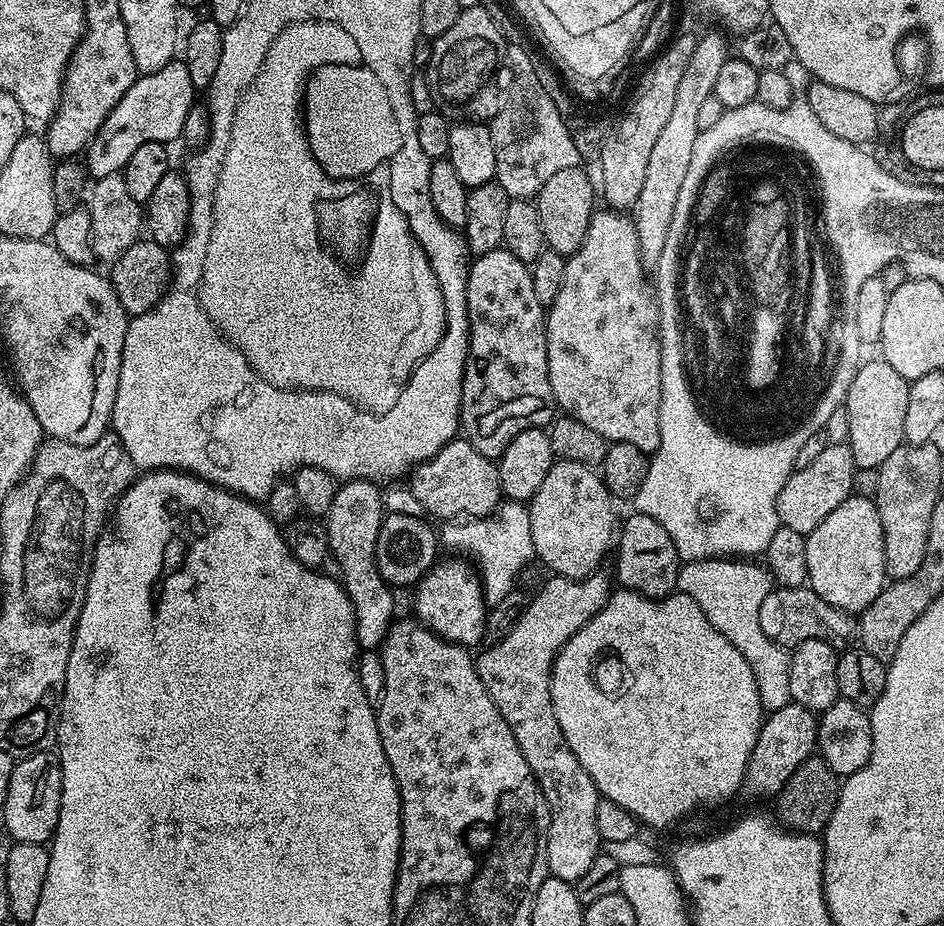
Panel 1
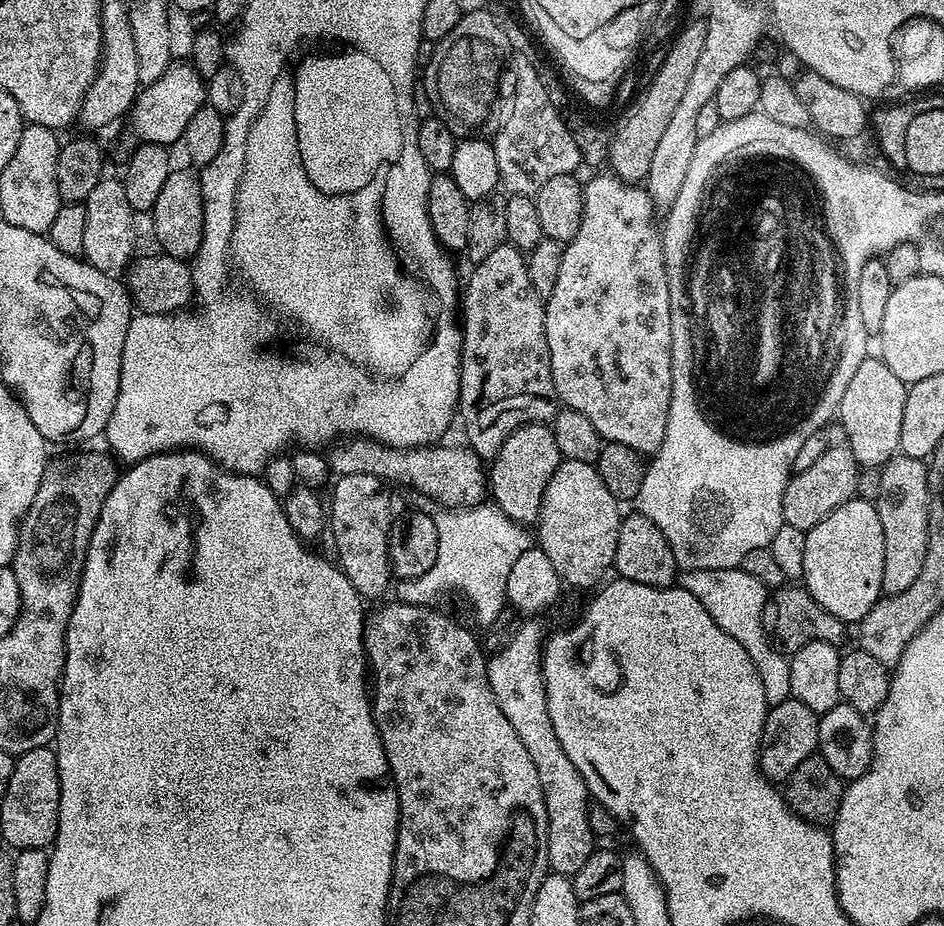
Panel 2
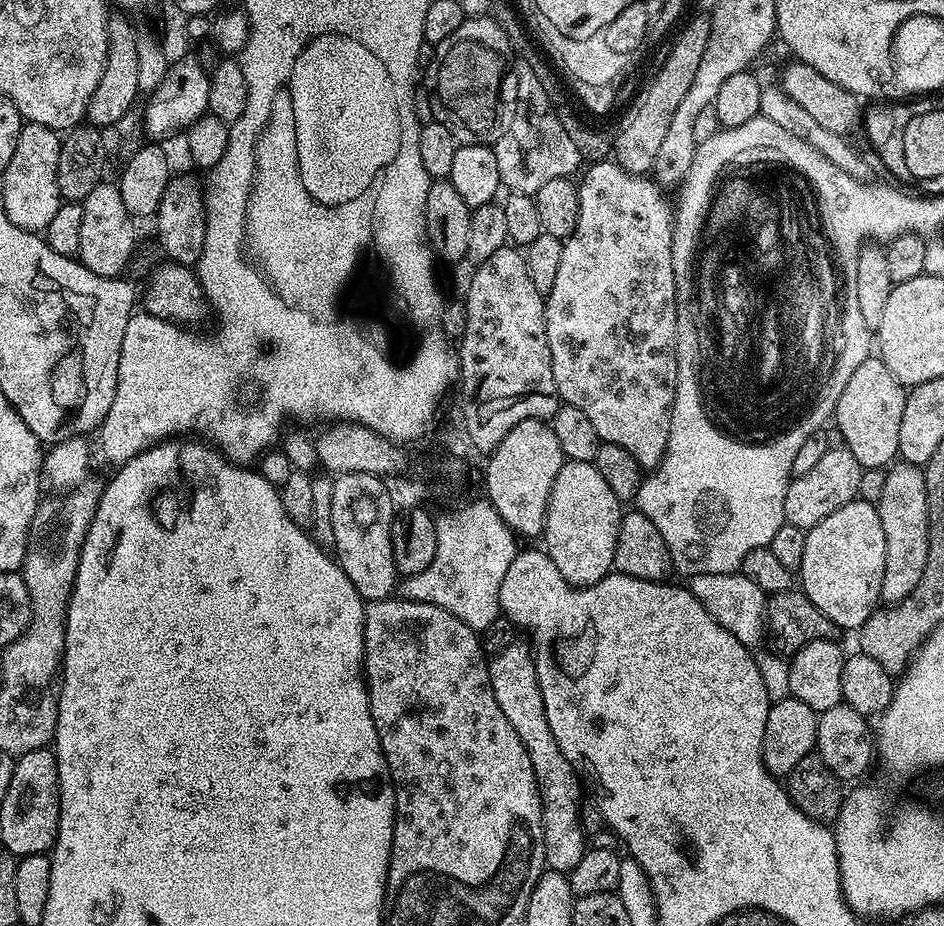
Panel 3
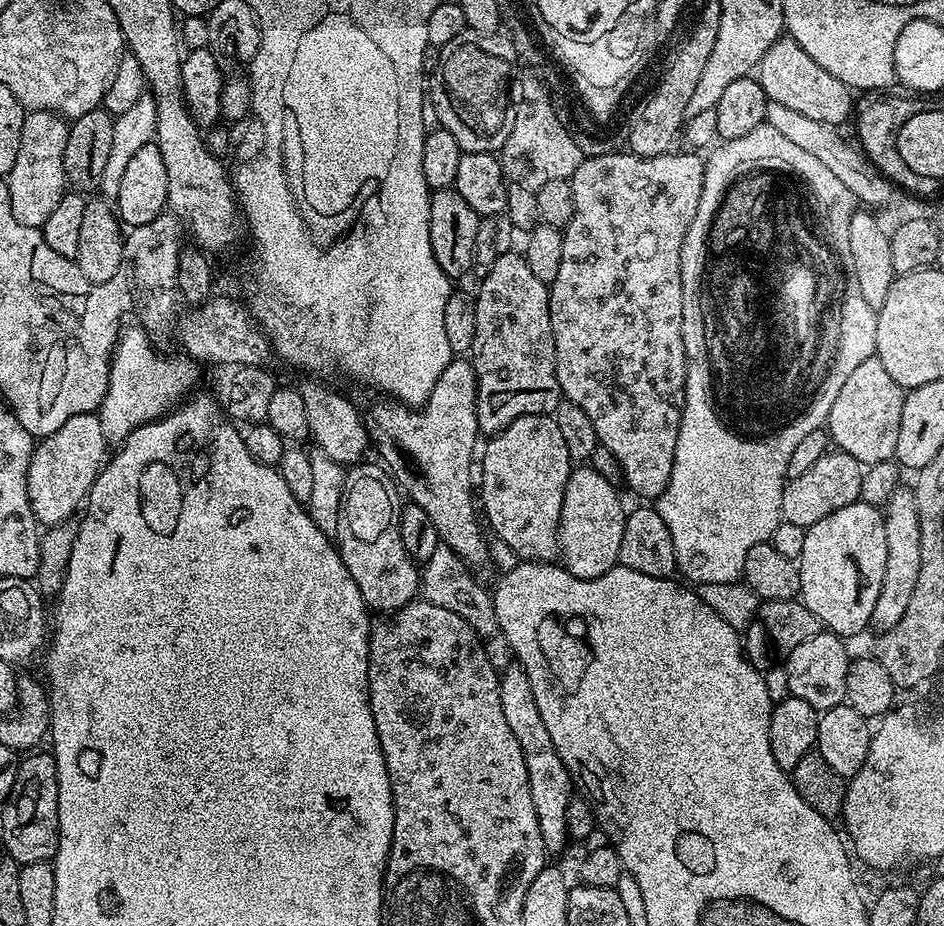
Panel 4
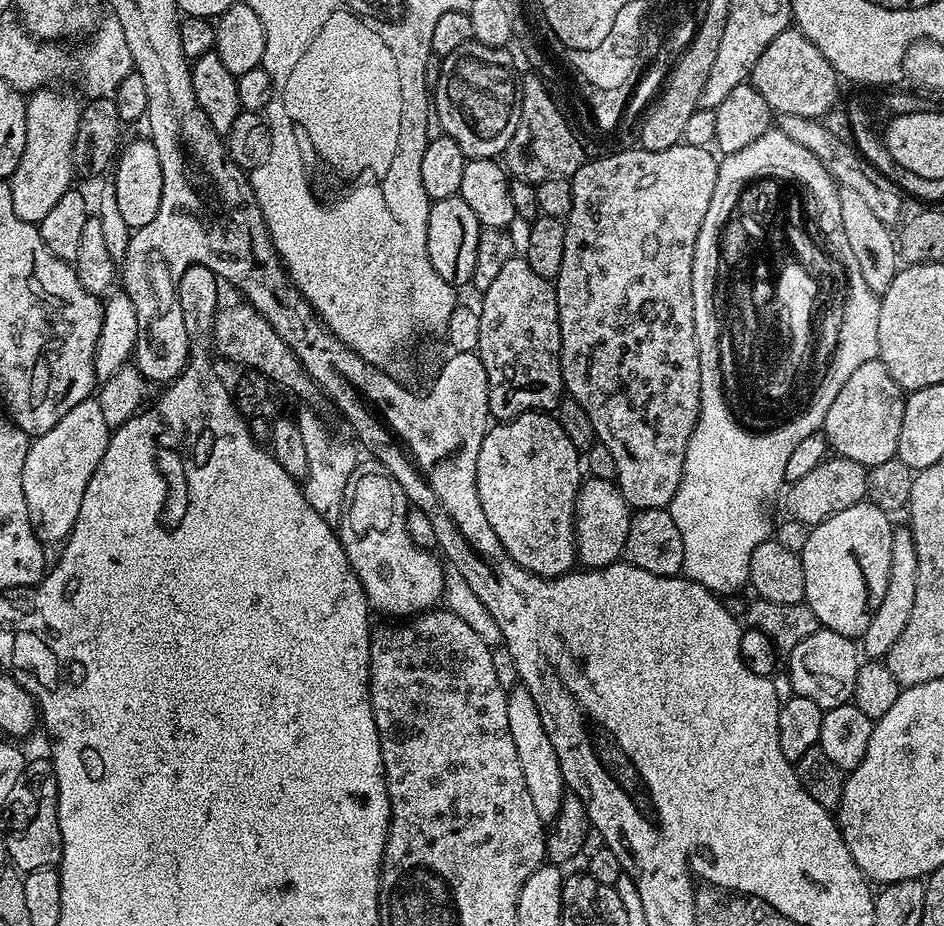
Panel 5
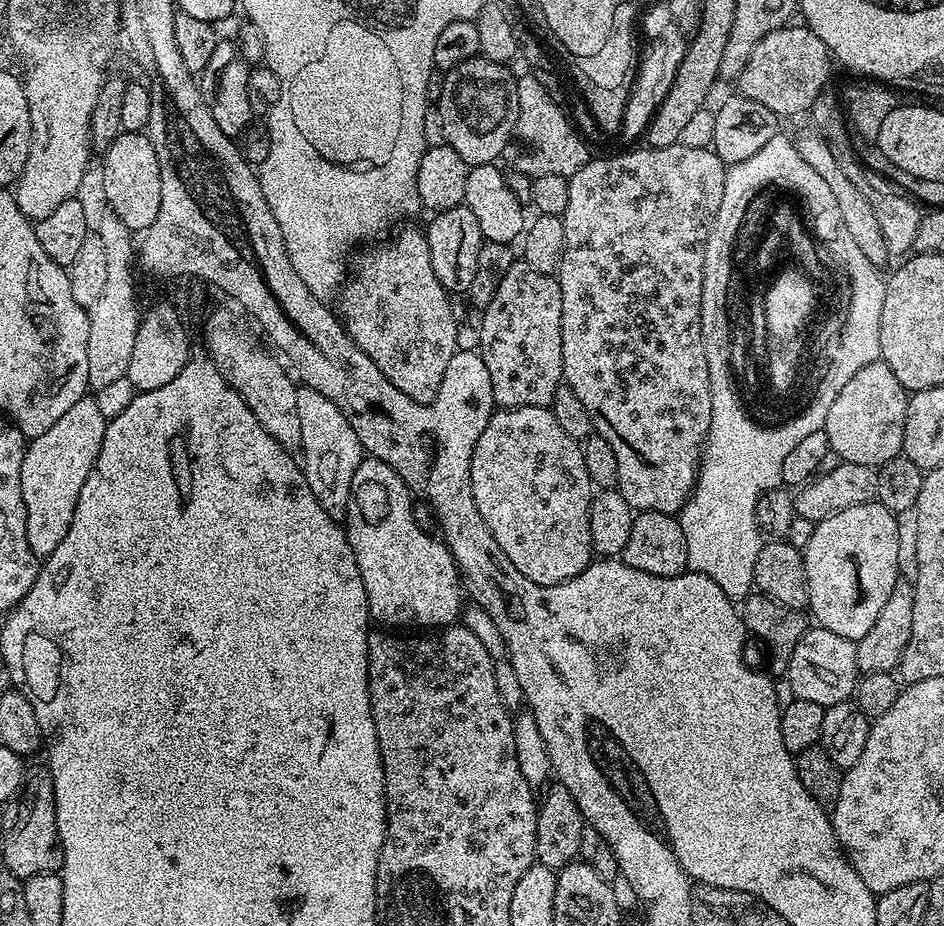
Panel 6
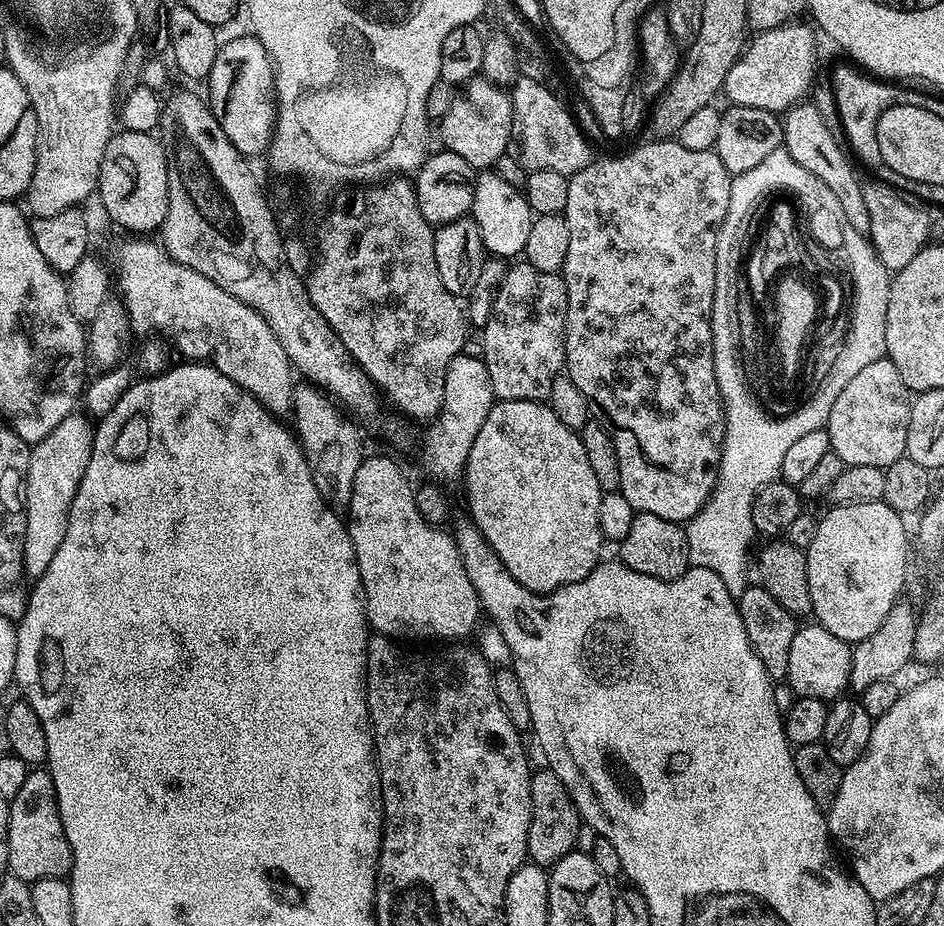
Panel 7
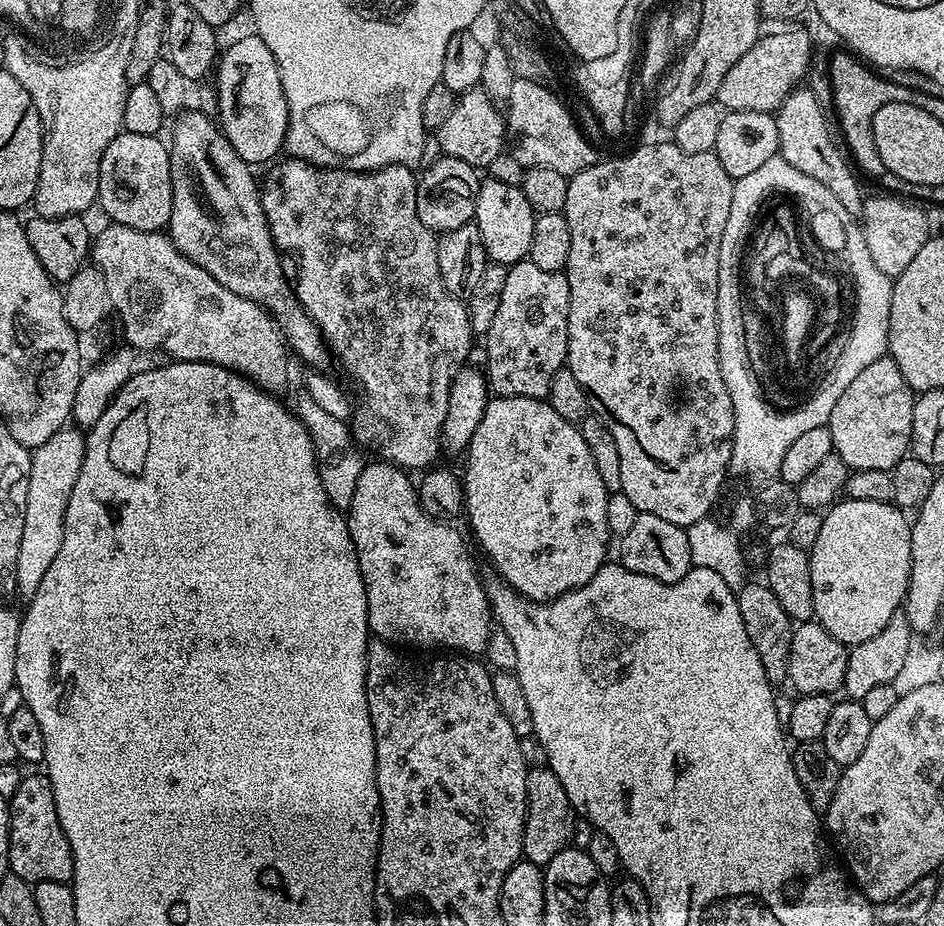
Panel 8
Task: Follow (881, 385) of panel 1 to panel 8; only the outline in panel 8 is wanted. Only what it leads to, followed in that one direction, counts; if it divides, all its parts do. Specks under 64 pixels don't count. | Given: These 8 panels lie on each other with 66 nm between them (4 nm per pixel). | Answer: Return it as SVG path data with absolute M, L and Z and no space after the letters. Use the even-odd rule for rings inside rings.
M891 356L878 358L878 362L866 366L850 386L842 393L842 398L834 406L826 427L830 430L832 451L837 452L852 470L891 470L903 456L909 455L912 446L912 423L916 396L912 387L902 378L902 370L893 362Z

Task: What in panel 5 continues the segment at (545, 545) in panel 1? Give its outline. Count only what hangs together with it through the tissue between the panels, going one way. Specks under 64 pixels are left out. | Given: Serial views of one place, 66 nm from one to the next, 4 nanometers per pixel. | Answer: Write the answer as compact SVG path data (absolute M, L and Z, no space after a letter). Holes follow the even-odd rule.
M588 478L576 496L576 555L585 569L605 568L623 557L634 512L611 480Z

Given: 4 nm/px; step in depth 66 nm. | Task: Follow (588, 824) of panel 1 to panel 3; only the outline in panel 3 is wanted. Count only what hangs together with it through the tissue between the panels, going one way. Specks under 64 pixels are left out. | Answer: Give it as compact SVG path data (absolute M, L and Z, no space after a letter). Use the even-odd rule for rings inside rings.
M521 642L511 644L502 654L491 657L488 673L494 698L498 698L498 706L502 706L506 722L514 726L514 734L522 738L526 754L530 754L530 766L534 766L534 778L540 791L542 806L544 863L554 872L572 872L586 851L586 833L580 824L582 781L570 762L566 762L566 754L562 754L558 742L554 742L550 722L546 722L546 706L542 706L542 690L538 686L531 647Z

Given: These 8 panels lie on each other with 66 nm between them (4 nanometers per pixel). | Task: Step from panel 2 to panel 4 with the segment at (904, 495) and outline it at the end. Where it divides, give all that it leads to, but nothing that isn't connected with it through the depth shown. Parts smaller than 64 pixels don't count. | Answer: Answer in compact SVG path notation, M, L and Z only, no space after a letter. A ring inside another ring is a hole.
M901 486L894 490L890 502L883 509L884 525L886 526L886 574L882 574L882 590L878 590L878 602L874 605L871 627L877 633L898 626L902 614L906 614L906 605L914 594L914 586L918 583L918 570L922 570L922 530L918 526L918 502L914 502L911 487Z

